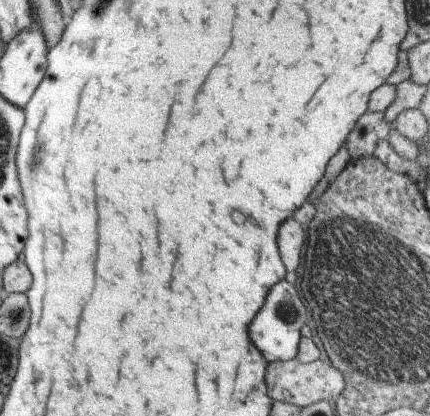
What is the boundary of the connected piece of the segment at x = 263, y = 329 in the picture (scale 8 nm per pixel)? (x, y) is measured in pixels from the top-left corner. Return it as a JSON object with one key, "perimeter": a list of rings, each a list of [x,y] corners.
{"perimeter":[[[285,280],[277,282],[277,286],[273,286],[273,290],[269,290],[269,294],[265,298],[265,304],[261,306],[261,310],[253,318],[253,326],[249,326],[249,336],[267,362],[295,359],[298,344],[302,338],[299,331],[301,326],[307,322],[308,316],[309,308],[305,308],[297,290]]]}

